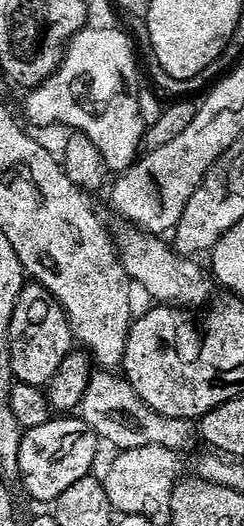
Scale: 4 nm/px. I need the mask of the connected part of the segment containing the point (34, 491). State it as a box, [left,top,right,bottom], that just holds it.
[18,417,100,504]

